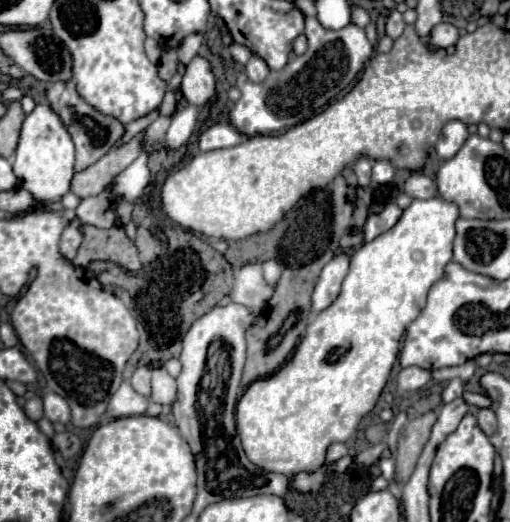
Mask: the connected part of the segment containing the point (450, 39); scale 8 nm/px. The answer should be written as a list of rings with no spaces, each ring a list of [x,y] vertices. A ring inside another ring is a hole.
[[[440,23],[440,25],[436,25],[434,29],[432,29],[432,35],[430,35],[430,43],[432,43],[432,47],[452,47],[456,41],[458,41],[458,29],[454,27],[454,25],[450,25],[450,23]]]

